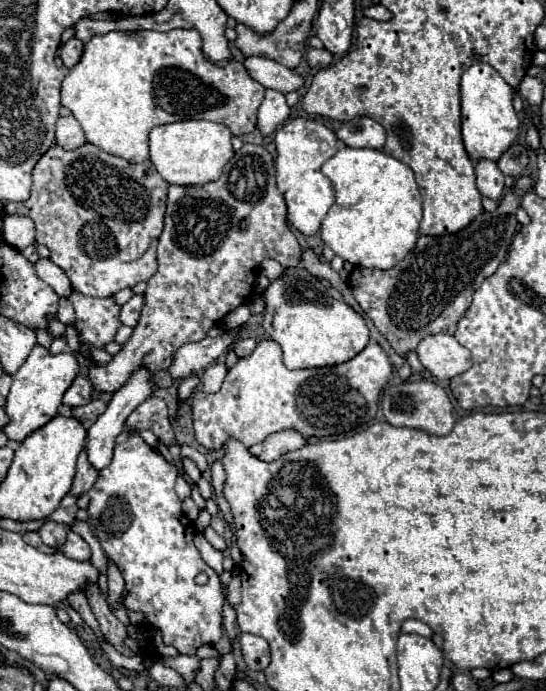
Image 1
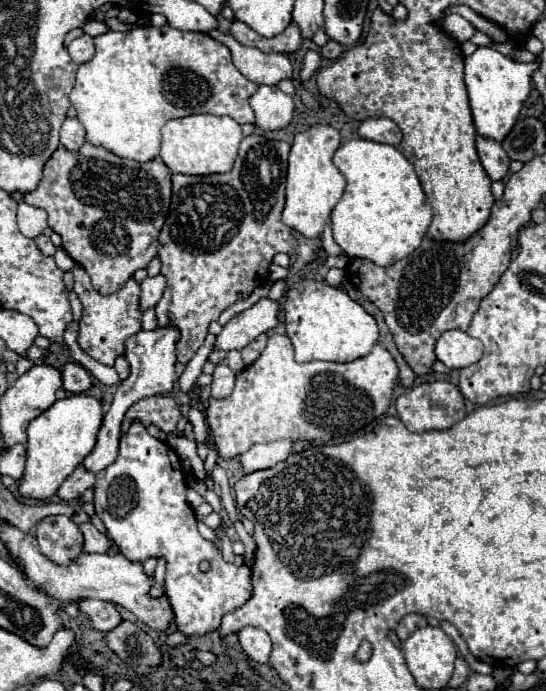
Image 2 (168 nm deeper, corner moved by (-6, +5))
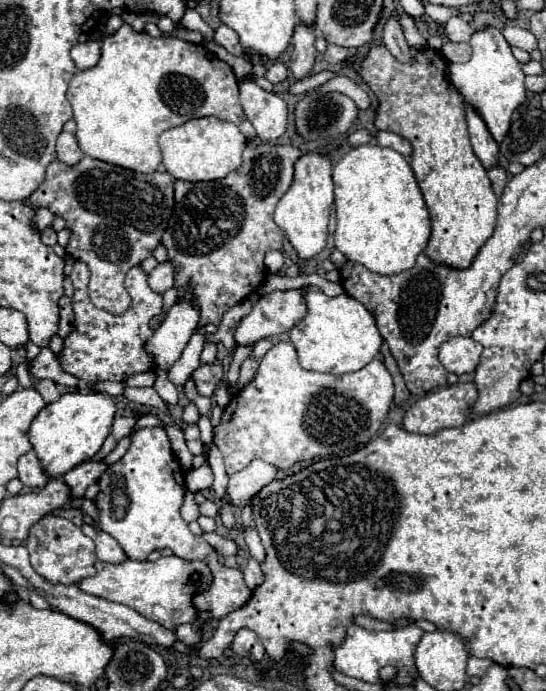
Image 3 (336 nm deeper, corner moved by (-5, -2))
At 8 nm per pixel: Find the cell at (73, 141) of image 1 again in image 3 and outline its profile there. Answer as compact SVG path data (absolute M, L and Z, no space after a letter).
M61 133L57 139L57 159L65 165L77 165L83 159L83 153L77 145L77 137L73 133Z

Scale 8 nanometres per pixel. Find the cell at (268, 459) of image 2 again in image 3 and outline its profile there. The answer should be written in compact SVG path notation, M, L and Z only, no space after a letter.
M253 461L241 473L229 477L227 499L231 505L245 507L265 485L269 485L277 475L277 469L265 461Z

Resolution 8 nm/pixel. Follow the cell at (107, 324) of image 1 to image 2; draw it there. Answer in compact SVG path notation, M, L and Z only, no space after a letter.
M78 264L74 266L72 274L74 274L74 292L78 294L78 298L82 302L82 308L84 308L84 314L82 314L82 320L80 320L78 344L94 360L98 360L106 366L114 366L116 356L124 354L126 338L140 332L140 318L142 318L142 312L138 308L140 284L134 278L130 278L120 288L120 292L114 292L110 296L102 296L92 288L88 274Z

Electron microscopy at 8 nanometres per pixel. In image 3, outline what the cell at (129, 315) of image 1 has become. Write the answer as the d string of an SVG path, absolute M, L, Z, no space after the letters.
M167 259L163 263L159 263L151 275L149 275L149 285L153 291L157 293L165 293L167 289L171 289L175 285L175 267L173 263Z

